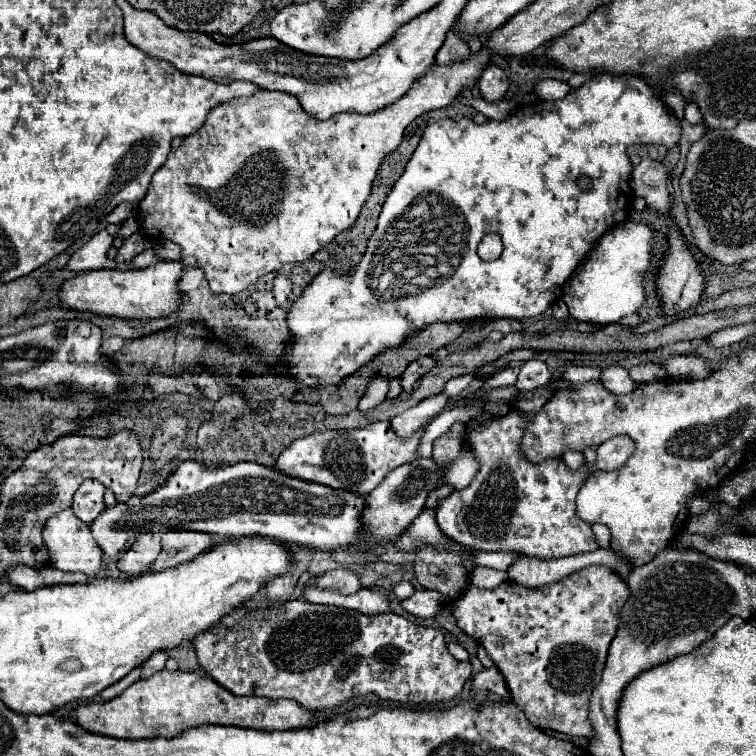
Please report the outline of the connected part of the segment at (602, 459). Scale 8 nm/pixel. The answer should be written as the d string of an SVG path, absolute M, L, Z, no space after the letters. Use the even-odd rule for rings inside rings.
M615 436L603 442L597 450L599 454L599 470L617 470L625 464L625 456L631 456L635 442L629 440L629 436Z

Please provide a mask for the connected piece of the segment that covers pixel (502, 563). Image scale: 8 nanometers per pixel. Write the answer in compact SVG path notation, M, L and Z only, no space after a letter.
M473 550L475 556L479 556L479 566L487 566L487 568L495 568L495 570L503 570L507 568L507 564L511 564L511 560L515 560L515 552L479 552Z

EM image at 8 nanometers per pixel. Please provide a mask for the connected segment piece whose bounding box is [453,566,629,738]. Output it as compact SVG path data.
M583 568L579 576L569 576L563 584L551 584L551 588L539 588L539 592L527 592L527 588L515 588L511 582L503 582L493 590L481 590L469 586L457 600L453 616L457 626L477 638L495 666L507 682L511 702L525 714L525 718L541 730L557 730L569 736L591 736L591 724L587 718L589 696L601 680L609 644L617 632L619 608L629 596L627 584L619 580L609 568Z

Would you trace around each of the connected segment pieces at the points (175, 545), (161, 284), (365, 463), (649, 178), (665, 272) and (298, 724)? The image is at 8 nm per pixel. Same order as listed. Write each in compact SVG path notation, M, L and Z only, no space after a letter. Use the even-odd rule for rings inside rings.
M167 530L163 532L163 550L151 564L151 570L165 570L177 566L179 562L189 562L197 554L211 548L211 534L187 532L187 530Z
M157 262L143 270L91 270L79 272L71 280L65 280L57 290L63 306L79 312L101 314L109 318L121 318L131 322L151 322L173 314L183 302L179 290L183 264L181 262Z
M373 422L367 428L343 432L317 432L293 440L277 458L279 472L293 472L301 480L327 484L333 488L355 488L355 492L369 494L393 468L415 460L415 444L423 428L411 440L399 440L391 432L389 422Z
M643 156L641 164L635 166L631 186L637 196L645 198L651 208L667 210L669 194L667 194L667 170L661 162L649 160Z
M679 232L669 238L669 254L665 256L657 290L665 308L665 316L679 316L701 300L703 276L695 258L685 248Z
M161 670L147 680L137 680L111 702L83 704L71 716L85 730L113 738L175 738L189 728L211 724L257 730L301 730L311 728L315 722L313 712L303 710L295 700L271 700L259 696L241 698L221 684L215 684L203 670Z

